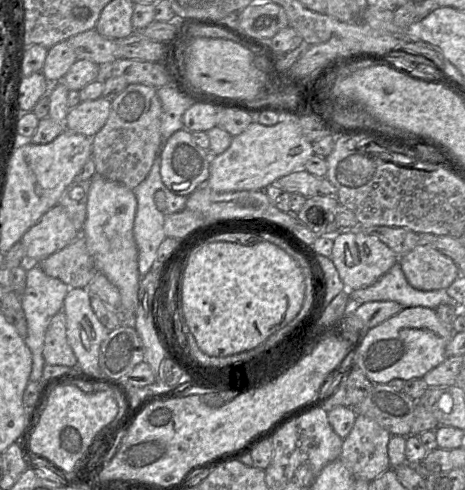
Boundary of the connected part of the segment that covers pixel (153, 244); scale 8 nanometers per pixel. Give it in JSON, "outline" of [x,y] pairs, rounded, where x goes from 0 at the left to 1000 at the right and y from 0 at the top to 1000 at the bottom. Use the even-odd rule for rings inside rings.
{"outline":[[[342,312],[312,367],[286,388],[295,406],[295,431],[286,471],[297,510],[297,553],[301,571],[323,553],[338,527],[338,510],[348,492],[357,486],[353,476],[355,443],[396,429],[402,412],[400,400],[378,398],[355,380],[346,365],[344,339],[346,320]],[[338,390],[351,390],[355,398],[355,422],[351,429],[342,429],[331,414],[331,396]]]}

